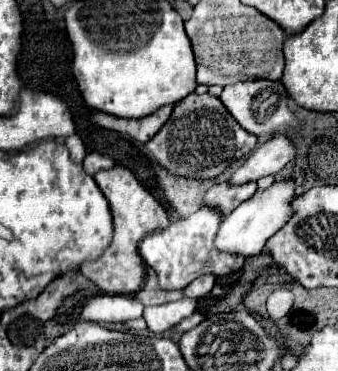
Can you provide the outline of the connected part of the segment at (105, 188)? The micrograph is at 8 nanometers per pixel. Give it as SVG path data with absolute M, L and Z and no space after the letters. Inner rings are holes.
M115 166L111 170L101 170L95 176L97 186L101 188L103 196L109 202L113 214L113 242L105 248L105 252L97 260L89 260L81 264L81 272L97 284L101 292L107 294L135 294L145 276L145 266L139 256L137 244L147 234L167 228L169 218L165 208L137 182L137 178L123 166Z

